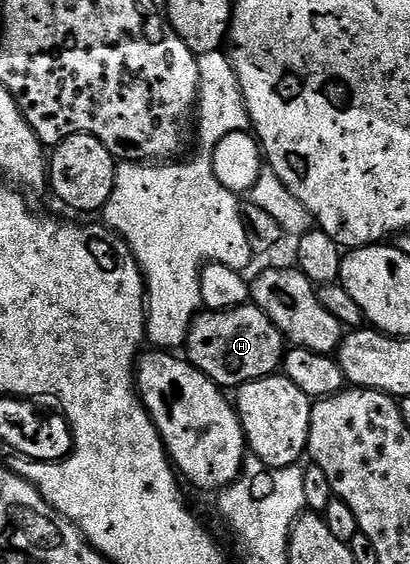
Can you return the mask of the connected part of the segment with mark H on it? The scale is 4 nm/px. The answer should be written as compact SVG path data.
M257 305L197 313L188 328L186 360L221 387L239 387L254 379L271 377L283 366L286 338Z

